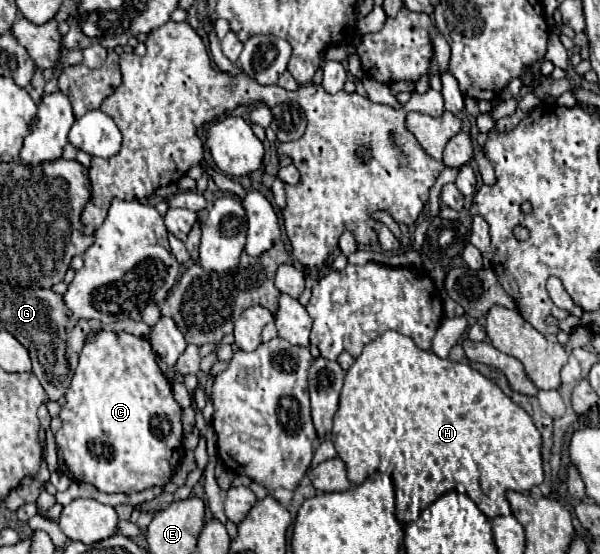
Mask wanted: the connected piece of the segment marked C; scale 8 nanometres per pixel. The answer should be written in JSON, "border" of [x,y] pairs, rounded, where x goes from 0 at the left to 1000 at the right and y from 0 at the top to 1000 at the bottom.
{"border":[[[162,596],[158,614],[138,625],[108,722],[98,747],[105,769],[92,783],[92,794],[125,866],[145,870],[178,892],[225,892],[252,877],[272,877],[285,866],[305,812],[298,809],[305,794],[302,733],[288,718],[282,686],[262,661],[245,610],[215,599]]]}

